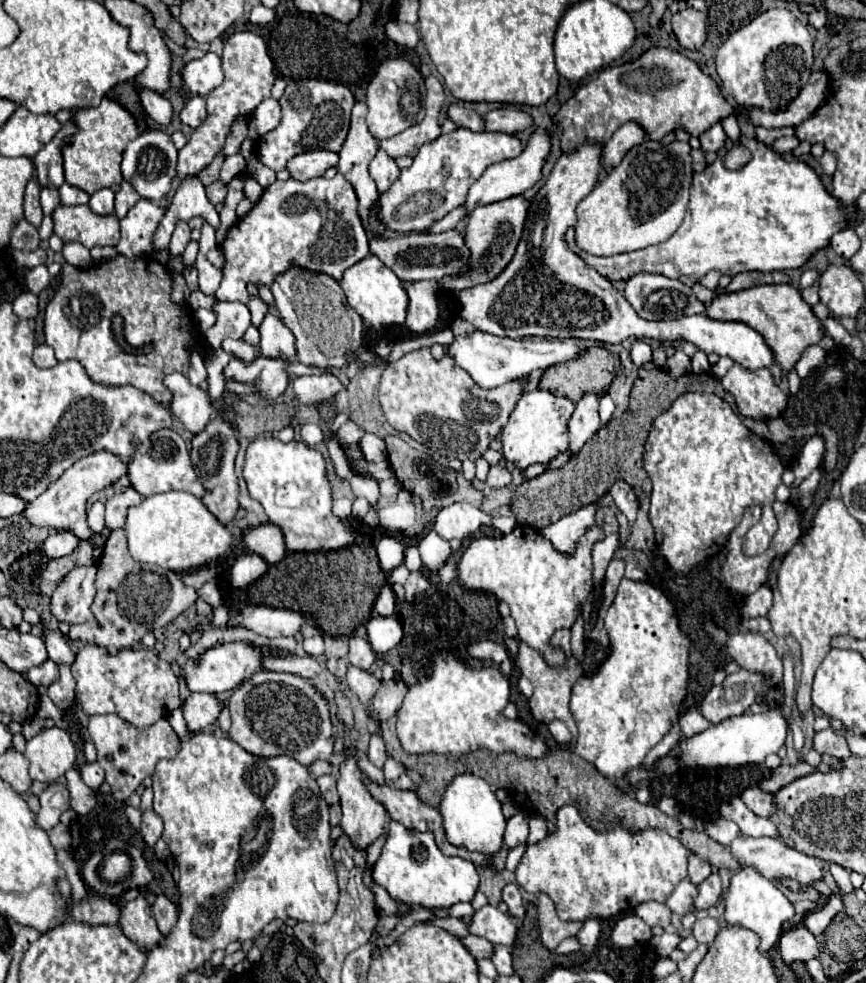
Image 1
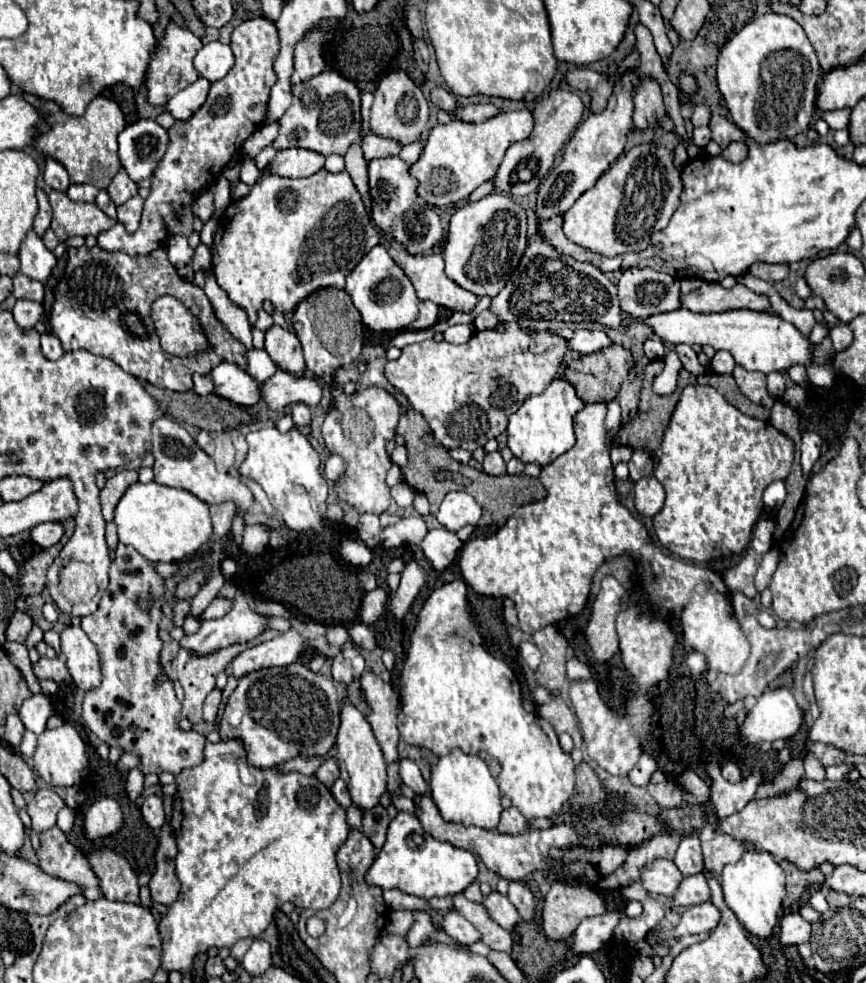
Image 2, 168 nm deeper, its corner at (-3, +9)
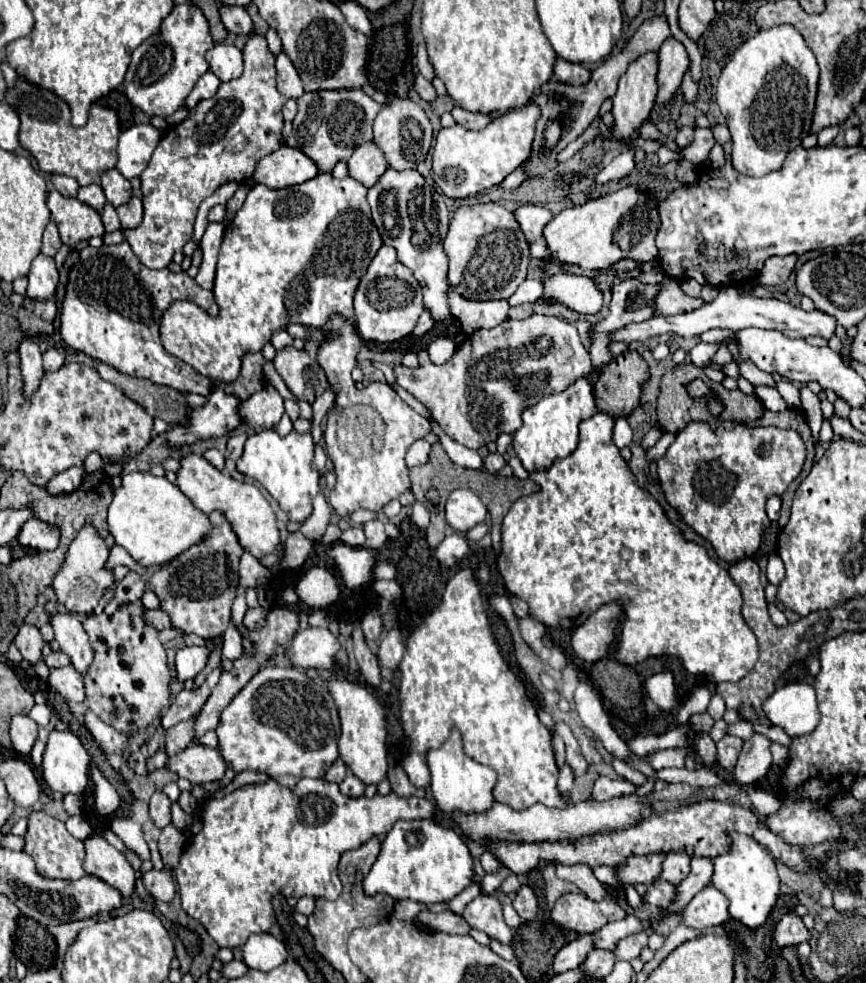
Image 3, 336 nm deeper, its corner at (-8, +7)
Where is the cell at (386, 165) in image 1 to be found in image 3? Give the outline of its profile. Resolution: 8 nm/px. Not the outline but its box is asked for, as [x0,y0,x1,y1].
[368,168,448,322]

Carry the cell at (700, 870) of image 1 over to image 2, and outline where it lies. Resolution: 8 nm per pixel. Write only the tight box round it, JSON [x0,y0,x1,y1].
[675,830,703,876]

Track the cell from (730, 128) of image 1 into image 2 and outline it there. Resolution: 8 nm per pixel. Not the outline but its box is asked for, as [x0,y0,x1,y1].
[691,104,711,128]

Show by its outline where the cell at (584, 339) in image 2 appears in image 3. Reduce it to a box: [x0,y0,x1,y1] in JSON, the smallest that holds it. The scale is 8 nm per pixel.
[612,286,836,342]

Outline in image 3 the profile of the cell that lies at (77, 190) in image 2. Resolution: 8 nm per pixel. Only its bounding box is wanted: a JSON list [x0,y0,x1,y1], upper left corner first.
[78,184,106,214]

